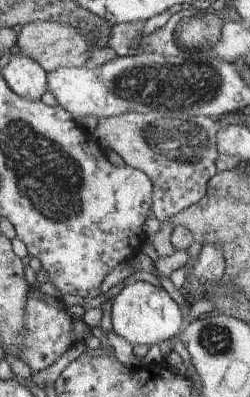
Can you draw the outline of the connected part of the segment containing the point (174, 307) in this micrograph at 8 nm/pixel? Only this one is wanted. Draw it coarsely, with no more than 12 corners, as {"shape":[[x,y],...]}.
{"shape":[[150,278],[112,301],[113,330],[131,345],[183,331],[183,311]]}

